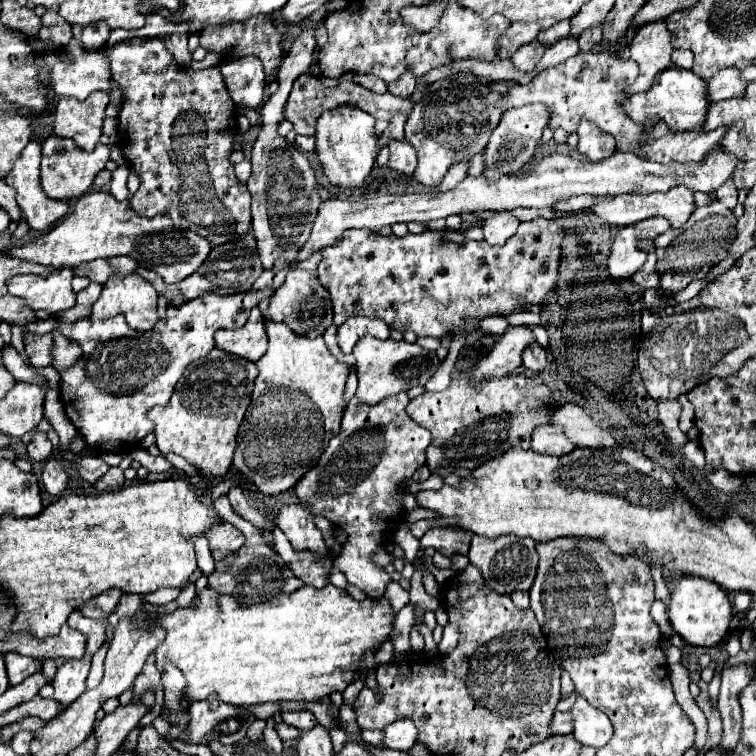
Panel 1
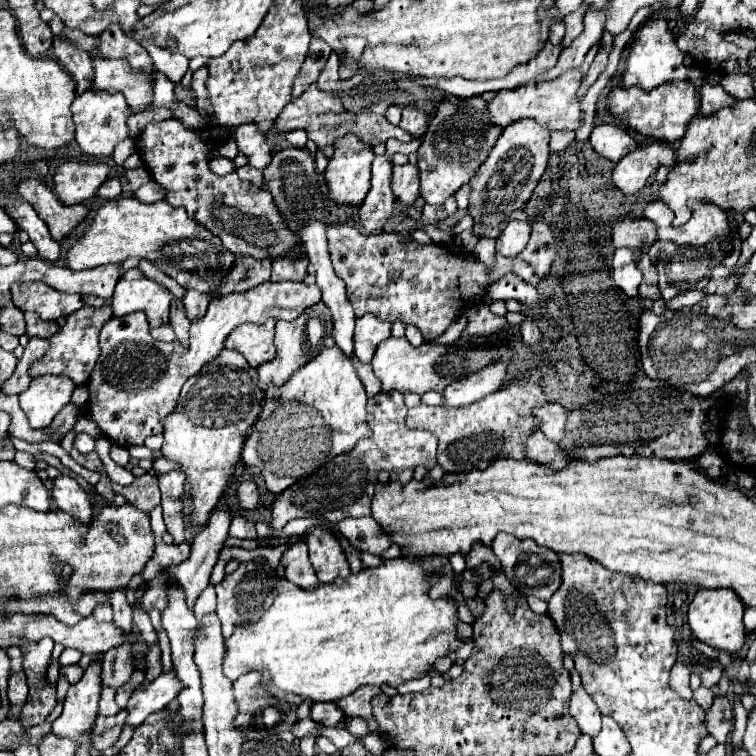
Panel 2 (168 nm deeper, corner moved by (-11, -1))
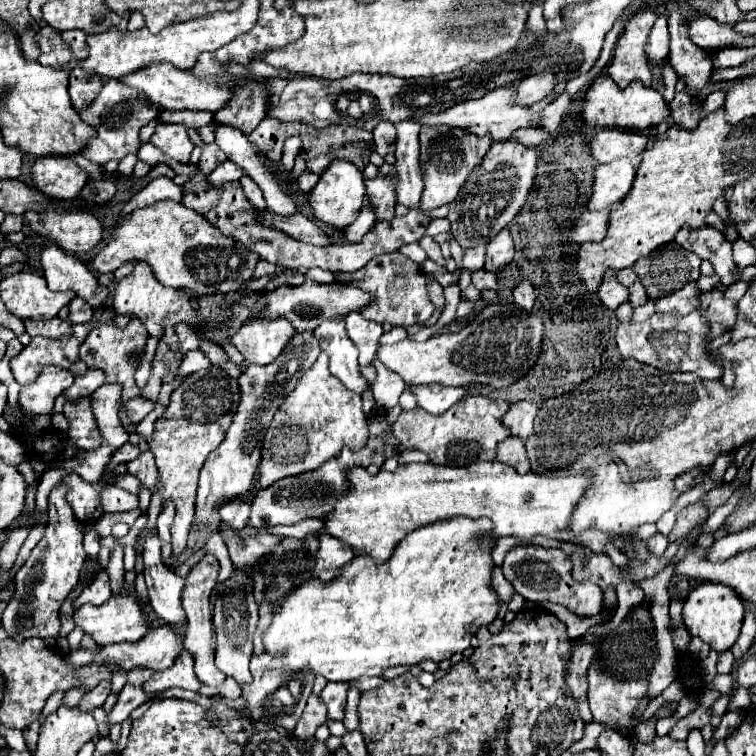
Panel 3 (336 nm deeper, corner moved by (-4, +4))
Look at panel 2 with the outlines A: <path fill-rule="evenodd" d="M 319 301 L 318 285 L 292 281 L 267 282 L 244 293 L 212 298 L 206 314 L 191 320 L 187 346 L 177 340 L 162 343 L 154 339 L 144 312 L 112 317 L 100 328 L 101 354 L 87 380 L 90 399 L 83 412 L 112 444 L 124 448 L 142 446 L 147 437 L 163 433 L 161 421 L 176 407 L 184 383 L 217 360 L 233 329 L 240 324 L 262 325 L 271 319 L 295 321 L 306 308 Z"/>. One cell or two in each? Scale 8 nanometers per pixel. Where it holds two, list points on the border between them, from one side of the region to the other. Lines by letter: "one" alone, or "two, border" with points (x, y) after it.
A: one

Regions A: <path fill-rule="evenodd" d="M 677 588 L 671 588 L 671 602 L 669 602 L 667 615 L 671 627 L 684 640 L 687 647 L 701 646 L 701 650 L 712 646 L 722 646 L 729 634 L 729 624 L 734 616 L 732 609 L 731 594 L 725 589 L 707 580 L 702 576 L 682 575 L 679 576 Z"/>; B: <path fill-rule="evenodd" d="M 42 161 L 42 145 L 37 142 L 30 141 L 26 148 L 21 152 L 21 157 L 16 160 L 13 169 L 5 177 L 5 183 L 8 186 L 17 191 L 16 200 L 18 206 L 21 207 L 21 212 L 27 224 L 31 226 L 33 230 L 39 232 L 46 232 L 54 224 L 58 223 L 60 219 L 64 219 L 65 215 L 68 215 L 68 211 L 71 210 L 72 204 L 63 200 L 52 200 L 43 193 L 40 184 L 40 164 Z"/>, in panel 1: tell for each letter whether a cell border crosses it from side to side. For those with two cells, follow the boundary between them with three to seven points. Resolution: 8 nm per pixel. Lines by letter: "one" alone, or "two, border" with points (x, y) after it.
A: one
B: one

